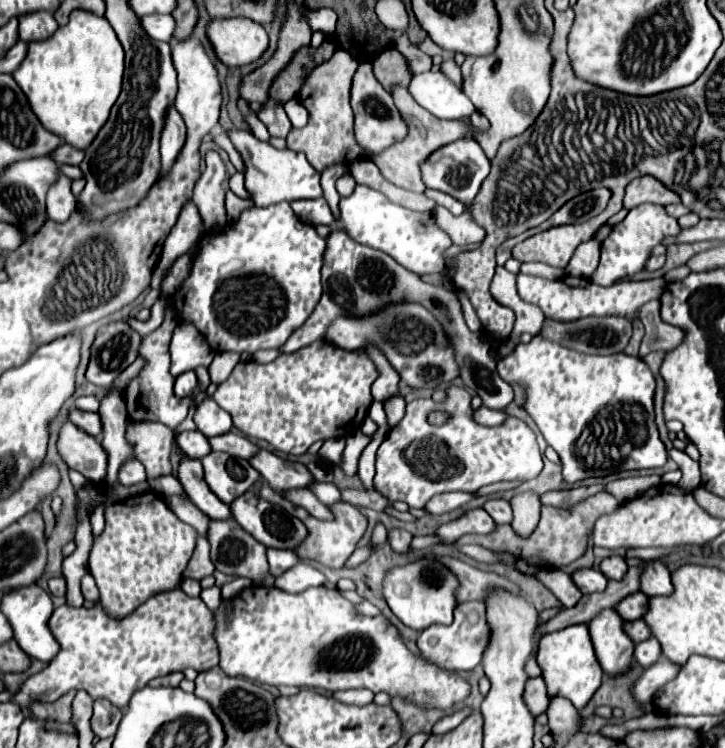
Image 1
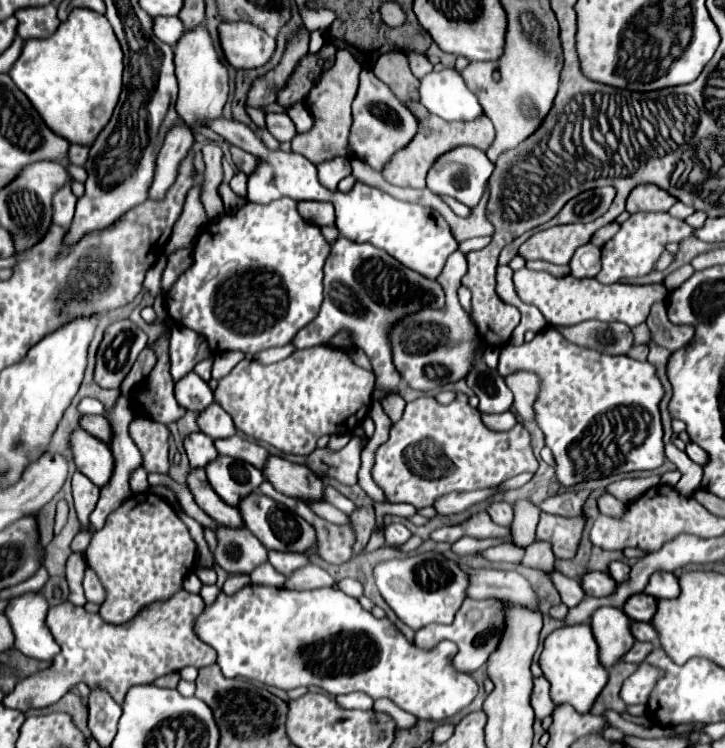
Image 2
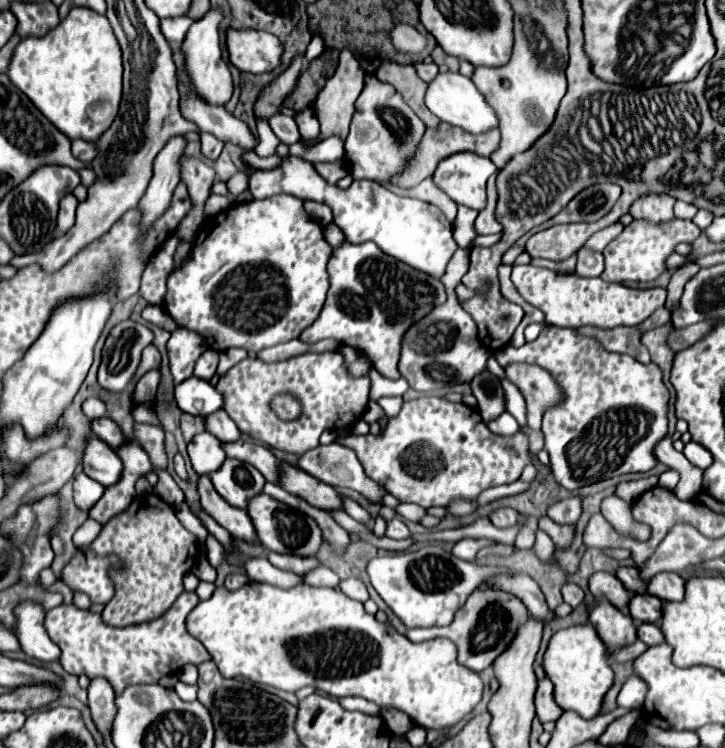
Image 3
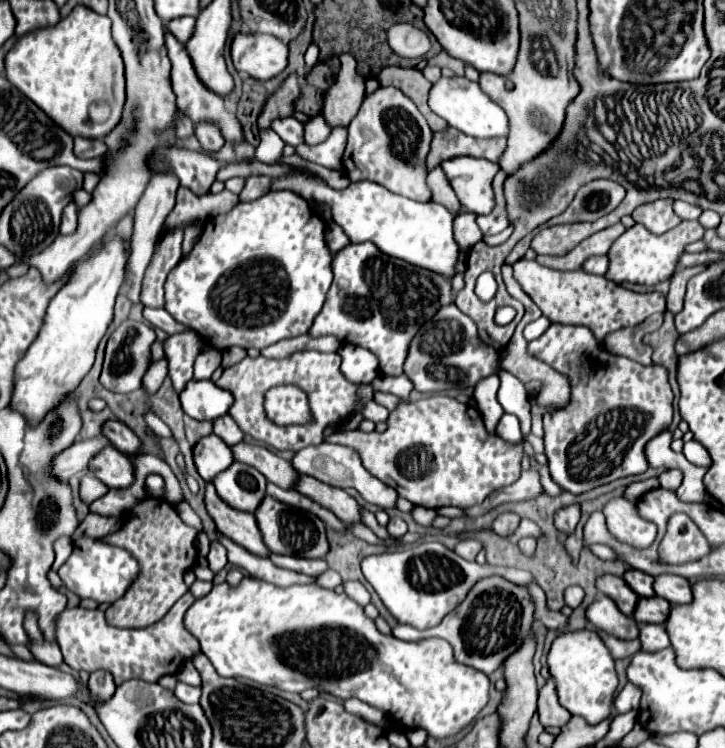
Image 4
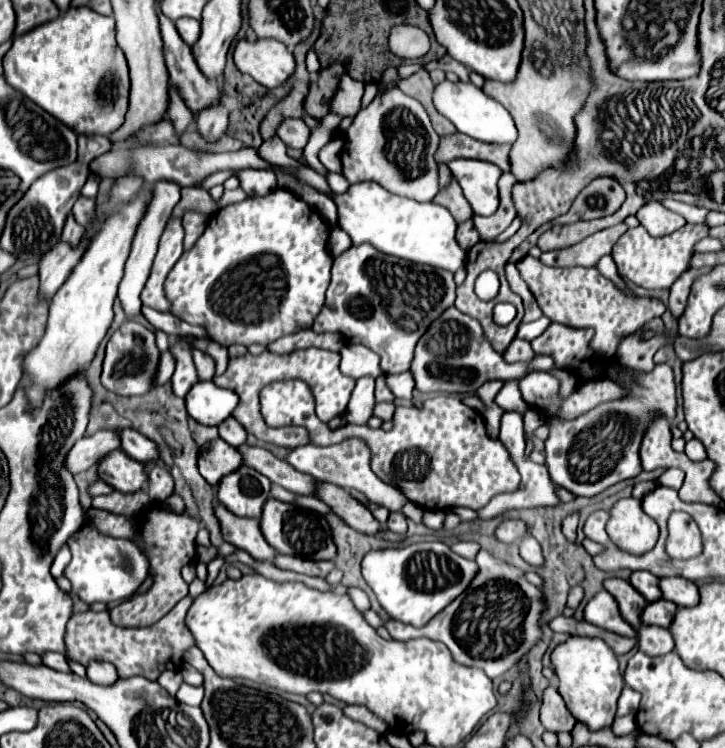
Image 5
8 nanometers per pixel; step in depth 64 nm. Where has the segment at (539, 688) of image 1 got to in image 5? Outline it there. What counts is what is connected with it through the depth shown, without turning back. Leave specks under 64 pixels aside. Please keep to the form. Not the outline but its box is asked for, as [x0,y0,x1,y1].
[540,688,576,732]

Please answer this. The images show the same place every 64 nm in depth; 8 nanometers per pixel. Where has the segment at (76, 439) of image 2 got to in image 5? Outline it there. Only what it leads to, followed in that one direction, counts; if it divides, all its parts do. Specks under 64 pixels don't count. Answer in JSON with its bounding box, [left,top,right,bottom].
[100,450,148,494]

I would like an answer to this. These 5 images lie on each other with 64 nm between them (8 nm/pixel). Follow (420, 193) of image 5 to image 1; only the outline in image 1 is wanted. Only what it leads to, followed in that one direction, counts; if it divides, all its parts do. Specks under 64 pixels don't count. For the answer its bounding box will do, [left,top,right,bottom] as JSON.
[352,62,408,156]

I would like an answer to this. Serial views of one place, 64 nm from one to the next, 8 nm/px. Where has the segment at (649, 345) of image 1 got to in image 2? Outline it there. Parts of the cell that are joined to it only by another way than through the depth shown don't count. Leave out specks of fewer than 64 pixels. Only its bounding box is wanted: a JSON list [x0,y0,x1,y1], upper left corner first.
[648,304,696,352]

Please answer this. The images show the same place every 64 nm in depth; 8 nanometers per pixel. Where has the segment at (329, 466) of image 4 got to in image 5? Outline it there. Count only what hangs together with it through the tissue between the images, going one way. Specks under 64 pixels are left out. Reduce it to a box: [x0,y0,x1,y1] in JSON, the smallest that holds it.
[284,438,406,512]

